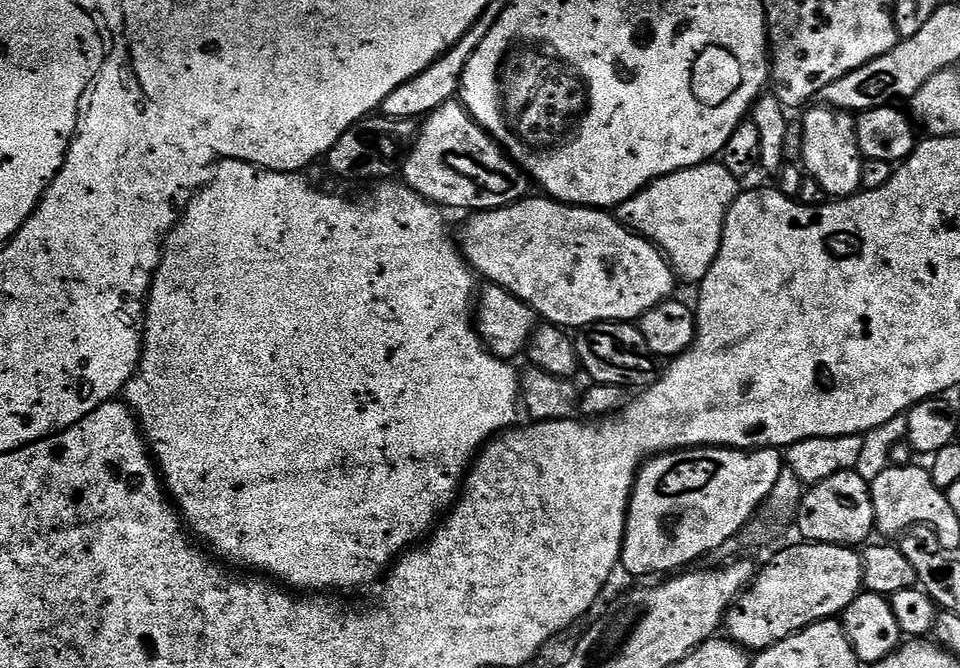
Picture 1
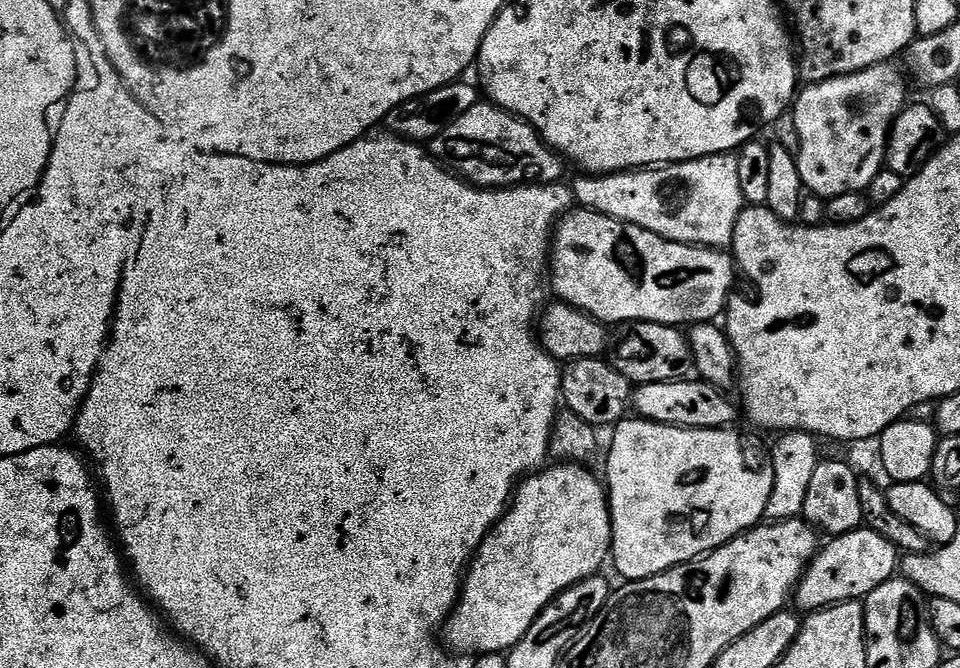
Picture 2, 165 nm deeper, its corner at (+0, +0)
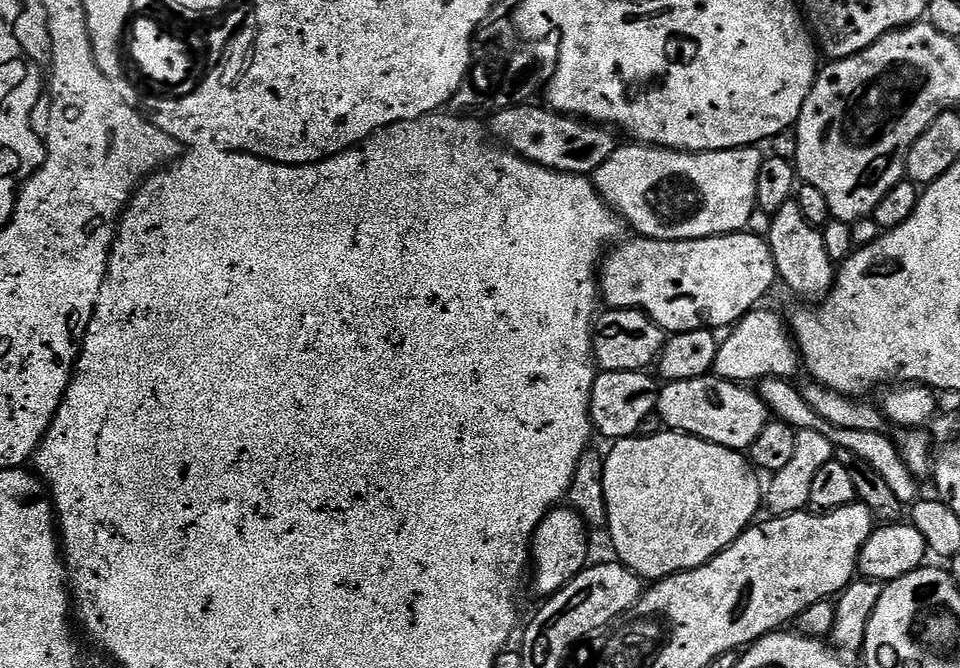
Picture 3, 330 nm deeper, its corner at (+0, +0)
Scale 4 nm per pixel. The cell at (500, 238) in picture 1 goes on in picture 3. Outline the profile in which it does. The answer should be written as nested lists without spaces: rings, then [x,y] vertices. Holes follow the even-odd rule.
[[[751,230],[701,240],[631,239],[617,243],[602,261],[598,283],[603,303],[609,309],[639,308],[668,334],[735,325],[761,303],[759,300],[778,280],[767,239]]]

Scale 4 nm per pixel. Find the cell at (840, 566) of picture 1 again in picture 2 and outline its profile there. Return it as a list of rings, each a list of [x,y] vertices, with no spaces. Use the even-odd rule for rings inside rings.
[[[866,527],[856,528],[841,536],[833,536],[829,544],[817,551],[808,564],[800,583],[796,585],[794,604],[801,613],[811,614],[822,608],[833,608],[848,600],[863,601],[878,586],[897,575],[901,553],[882,534]]]

